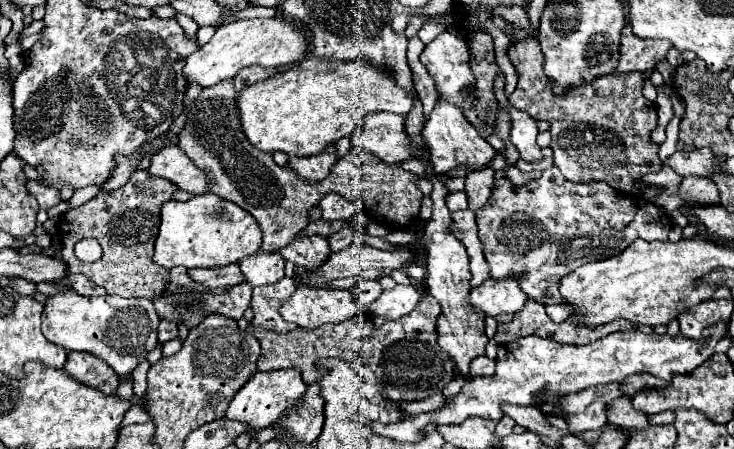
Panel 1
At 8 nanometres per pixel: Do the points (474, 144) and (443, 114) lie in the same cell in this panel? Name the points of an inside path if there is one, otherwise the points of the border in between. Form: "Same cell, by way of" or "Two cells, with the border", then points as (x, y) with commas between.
Same cell, by way of (471, 146)

